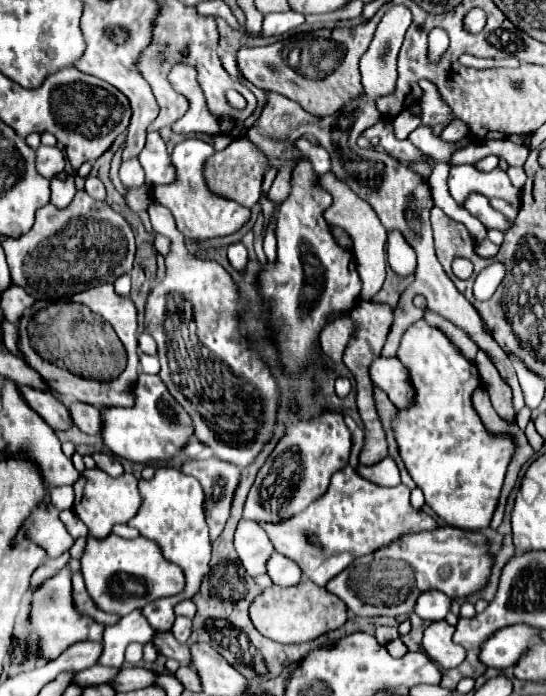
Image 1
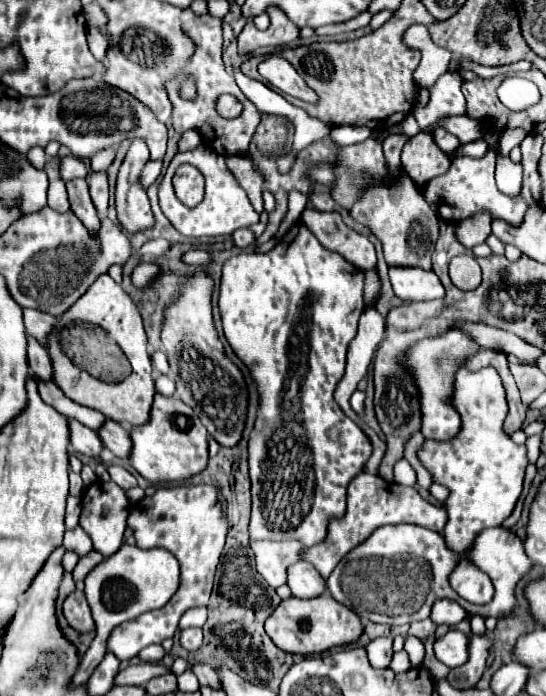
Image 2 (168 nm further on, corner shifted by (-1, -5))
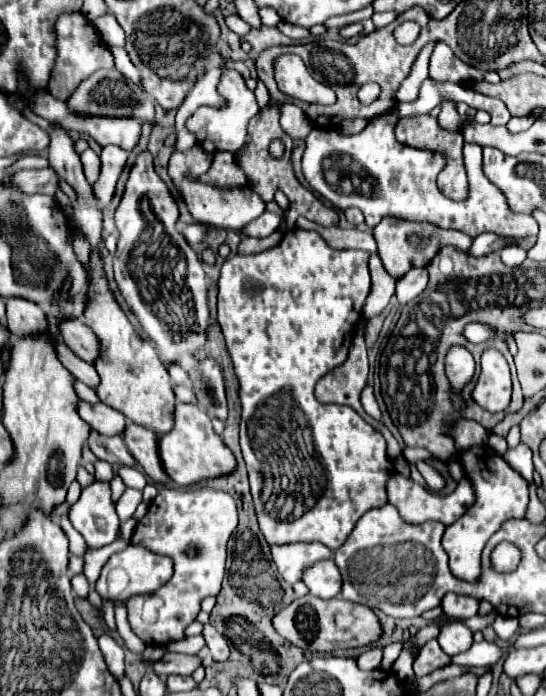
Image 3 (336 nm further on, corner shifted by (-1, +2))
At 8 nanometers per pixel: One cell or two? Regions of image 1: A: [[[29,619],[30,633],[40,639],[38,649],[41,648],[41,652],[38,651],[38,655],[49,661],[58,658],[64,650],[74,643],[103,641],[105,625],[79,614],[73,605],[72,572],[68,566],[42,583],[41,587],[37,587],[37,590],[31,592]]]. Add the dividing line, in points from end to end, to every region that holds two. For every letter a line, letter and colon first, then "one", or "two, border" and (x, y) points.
A: one

